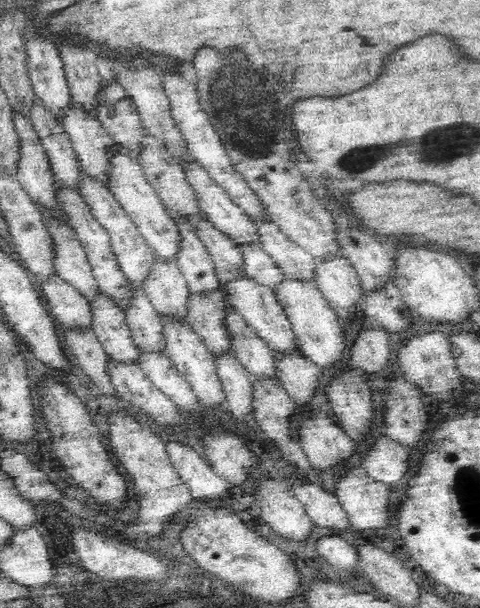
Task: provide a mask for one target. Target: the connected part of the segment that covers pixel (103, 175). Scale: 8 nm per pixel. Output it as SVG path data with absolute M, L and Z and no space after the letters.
M72 105L63 127L78 155L82 173L111 192L111 166L117 150L99 119Z

